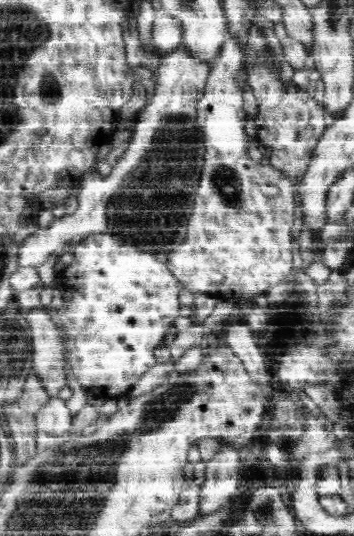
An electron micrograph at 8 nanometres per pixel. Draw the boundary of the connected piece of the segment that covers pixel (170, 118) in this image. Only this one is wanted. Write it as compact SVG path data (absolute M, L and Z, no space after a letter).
M180 48L161 57L156 90L131 125L128 150L116 160L108 176L91 173L78 179L78 210L54 220L48 228L38 227L23 239L20 266L40 266L52 250L94 233L110 234L154 253L171 253L186 240L205 154L196 108L210 69Z

